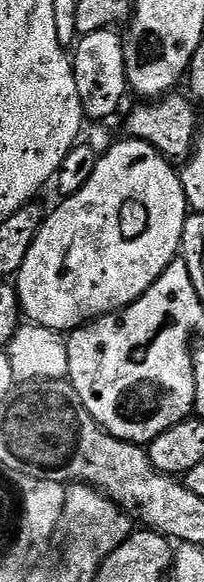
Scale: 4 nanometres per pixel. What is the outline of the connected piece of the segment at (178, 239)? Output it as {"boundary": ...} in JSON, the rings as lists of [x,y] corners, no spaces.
{"boundary":[[[125,139],[99,155],[96,171],[84,190],[65,197],[62,205],[43,219],[42,229],[16,277],[18,302],[29,323],[69,334],[99,316],[121,312],[144,295],[169,264],[179,259],[188,215],[182,177],[175,165],[151,144]]]}

